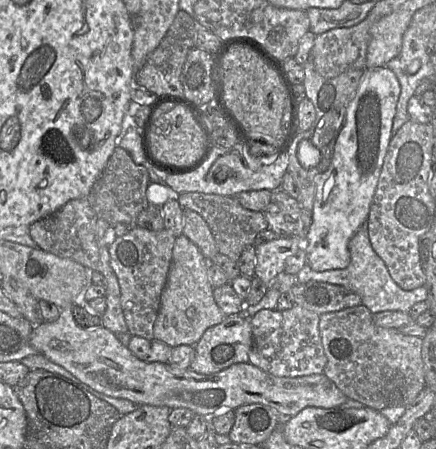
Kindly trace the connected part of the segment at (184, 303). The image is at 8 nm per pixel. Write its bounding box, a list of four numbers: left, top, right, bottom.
[154,234,226,348]

